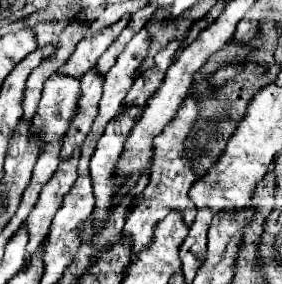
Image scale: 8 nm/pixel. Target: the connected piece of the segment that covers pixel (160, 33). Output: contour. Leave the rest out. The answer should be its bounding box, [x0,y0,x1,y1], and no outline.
[141,21,191,71]

